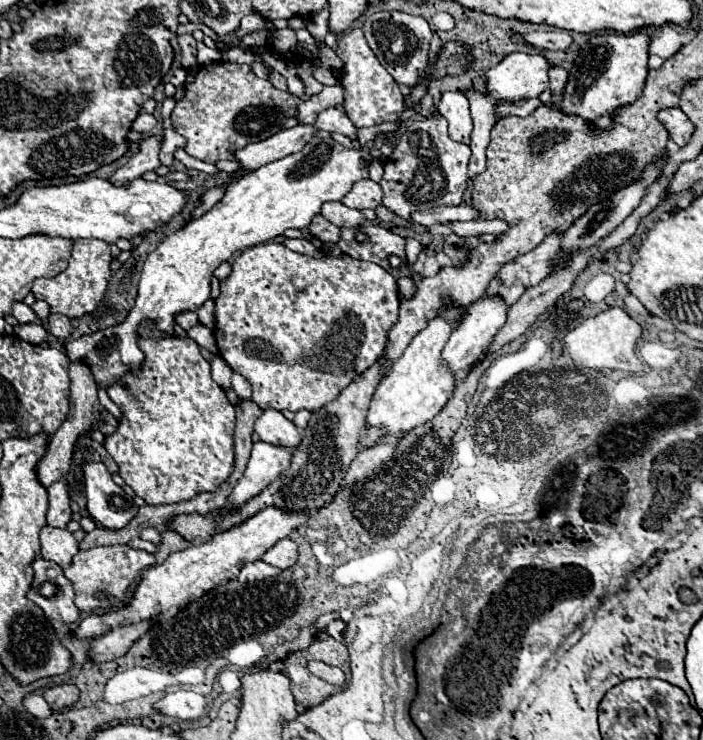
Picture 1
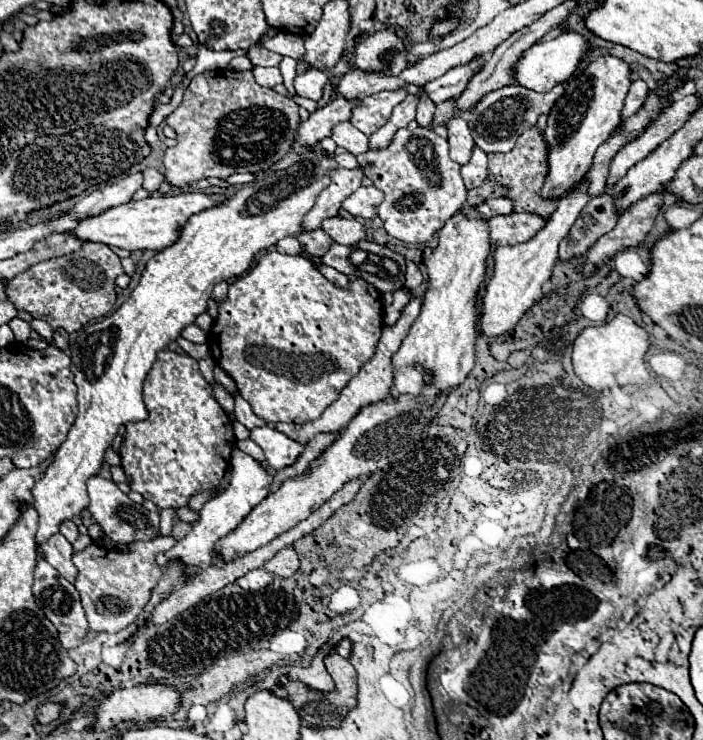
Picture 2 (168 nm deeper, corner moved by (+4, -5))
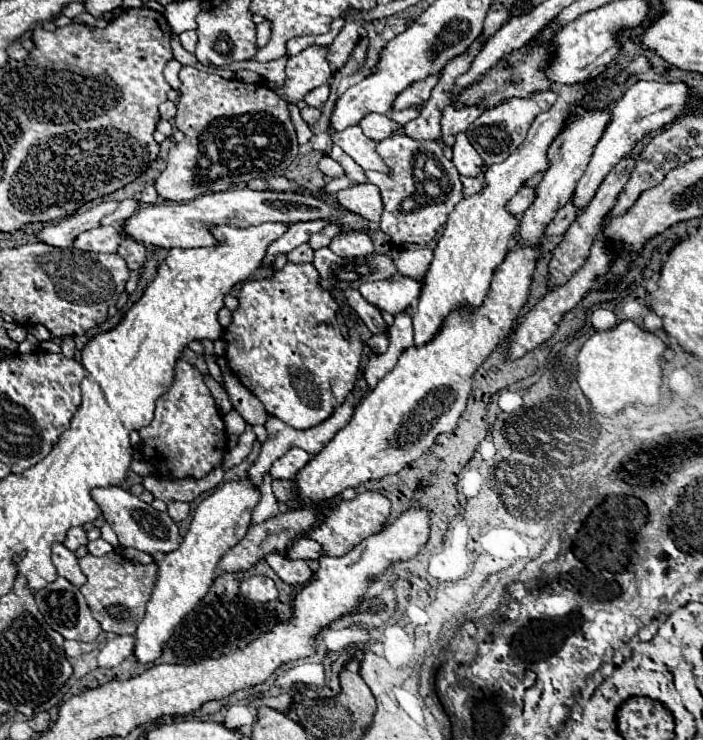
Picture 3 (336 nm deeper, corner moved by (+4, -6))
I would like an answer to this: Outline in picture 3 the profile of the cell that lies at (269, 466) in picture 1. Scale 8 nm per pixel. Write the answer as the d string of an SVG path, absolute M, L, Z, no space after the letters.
M249 479L225 481L207 499L201 501L197 511L193 513L193 521L187 535L183 537L183 543L173 553L165 553L163 557L159 557L159 579L147 605L147 613L137 627L135 657L141 663L153 663L161 655L175 627L197 605L197 601L205 597L205 593L215 581L215 569L219 559L233 545L237 545L241 537L245 537L251 525L251 513L259 499L259 487L255 487Z

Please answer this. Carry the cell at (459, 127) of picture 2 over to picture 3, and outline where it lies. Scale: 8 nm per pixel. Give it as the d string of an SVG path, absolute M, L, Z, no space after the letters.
M459 133L457 139L455 139L455 145L453 145L453 163L457 167L457 171L461 175L469 175L469 177L475 177L481 173L481 157L479 153L473 149L473 145L469 143L467 135L465 133Z

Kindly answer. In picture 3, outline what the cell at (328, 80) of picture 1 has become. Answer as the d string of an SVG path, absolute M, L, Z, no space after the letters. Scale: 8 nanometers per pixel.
M325 83L325 85L319 85L313 91L309 91L305 95L305 103L311 107L321 107L327 101L327 97L329 97L329 85Z

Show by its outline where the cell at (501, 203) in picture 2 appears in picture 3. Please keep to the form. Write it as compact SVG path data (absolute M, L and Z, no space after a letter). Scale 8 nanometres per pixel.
M521 187L521 189L509 199L509 205L507 205L509 213L513 213L513 215L523 215L523 211L531 205L533 197L535 197L535 191L533 191L533 189Z

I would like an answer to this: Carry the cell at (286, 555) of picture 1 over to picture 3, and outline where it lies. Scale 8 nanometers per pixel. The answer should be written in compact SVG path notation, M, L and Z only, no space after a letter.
M271 553L265 557L267 565L289 585L303 585L313 577L313 569L307 561L301 559L289 559L281 553Z

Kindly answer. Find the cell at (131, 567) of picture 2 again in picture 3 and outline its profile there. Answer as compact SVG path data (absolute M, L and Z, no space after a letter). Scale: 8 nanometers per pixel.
M107 553L103 557L85 555L83 559L79 559L79 567L87 577L81 593L87 599L87 605L93 617L99 621L101 629L117 635L135 633L137 625L145 615L145 605L149 603L157 581L157 561L151 561L147 565L135 565L119 553Z

